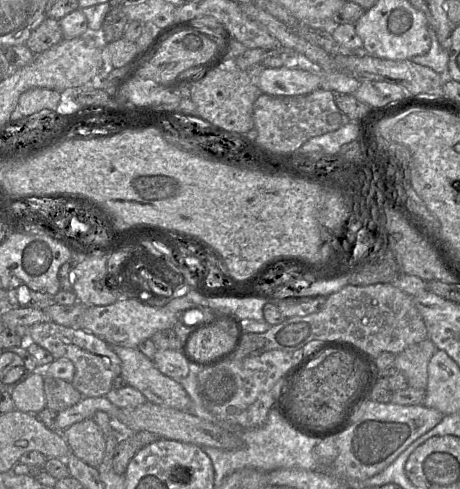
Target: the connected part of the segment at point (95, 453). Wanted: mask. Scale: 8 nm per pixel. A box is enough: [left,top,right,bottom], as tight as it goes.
[62,419,105,468]

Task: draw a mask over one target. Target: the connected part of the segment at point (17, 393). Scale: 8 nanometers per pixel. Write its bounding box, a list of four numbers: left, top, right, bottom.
[11,371,47,414]

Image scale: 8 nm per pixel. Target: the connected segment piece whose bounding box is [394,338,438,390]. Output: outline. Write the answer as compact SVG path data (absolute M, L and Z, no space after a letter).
M427 338L396 355L394 366L405 375L408 386L426 390L428 364L437 350L434 343Z

